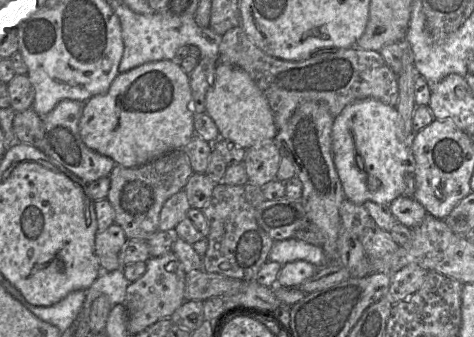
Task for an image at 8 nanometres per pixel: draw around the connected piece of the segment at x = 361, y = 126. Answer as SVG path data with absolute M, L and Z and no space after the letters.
M367 98L347 105L332 125L332 158L346 199L363 205L366 201L389 205L408 190L408 177L414 176L415 158L411 139L402 131L402 120L395 106Z

